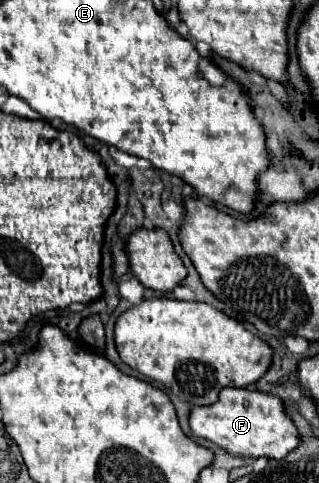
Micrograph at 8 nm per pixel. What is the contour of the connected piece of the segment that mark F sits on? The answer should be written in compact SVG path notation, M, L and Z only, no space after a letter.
M225 387L221 389L217 403L191 409L189 423L197 437L209 439L237 457L269 457L279 461L301 443L295 423L285 413L283 399L257 389Z

